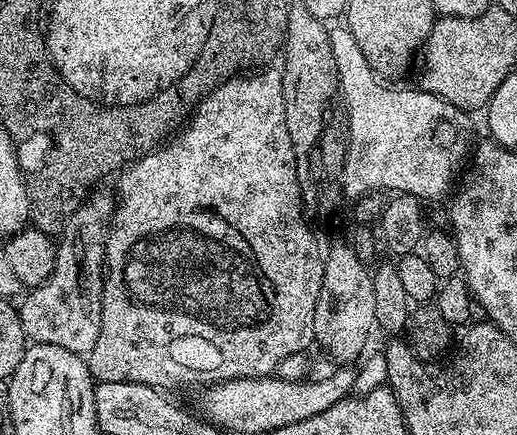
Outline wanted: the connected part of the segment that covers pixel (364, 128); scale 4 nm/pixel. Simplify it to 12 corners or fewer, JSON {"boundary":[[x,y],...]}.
{"boundary":[[346,27],[328,37],[351,108],[342,192],[446,198],[468,110],[390,89]]}

